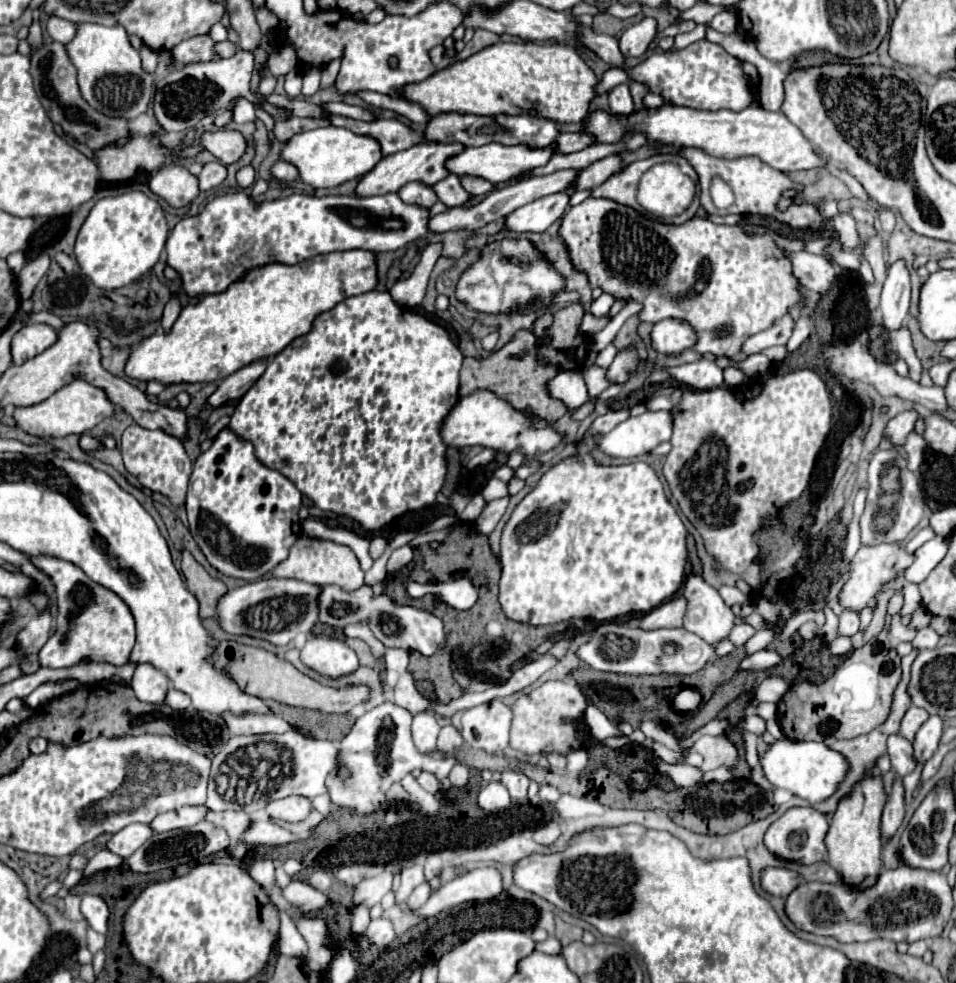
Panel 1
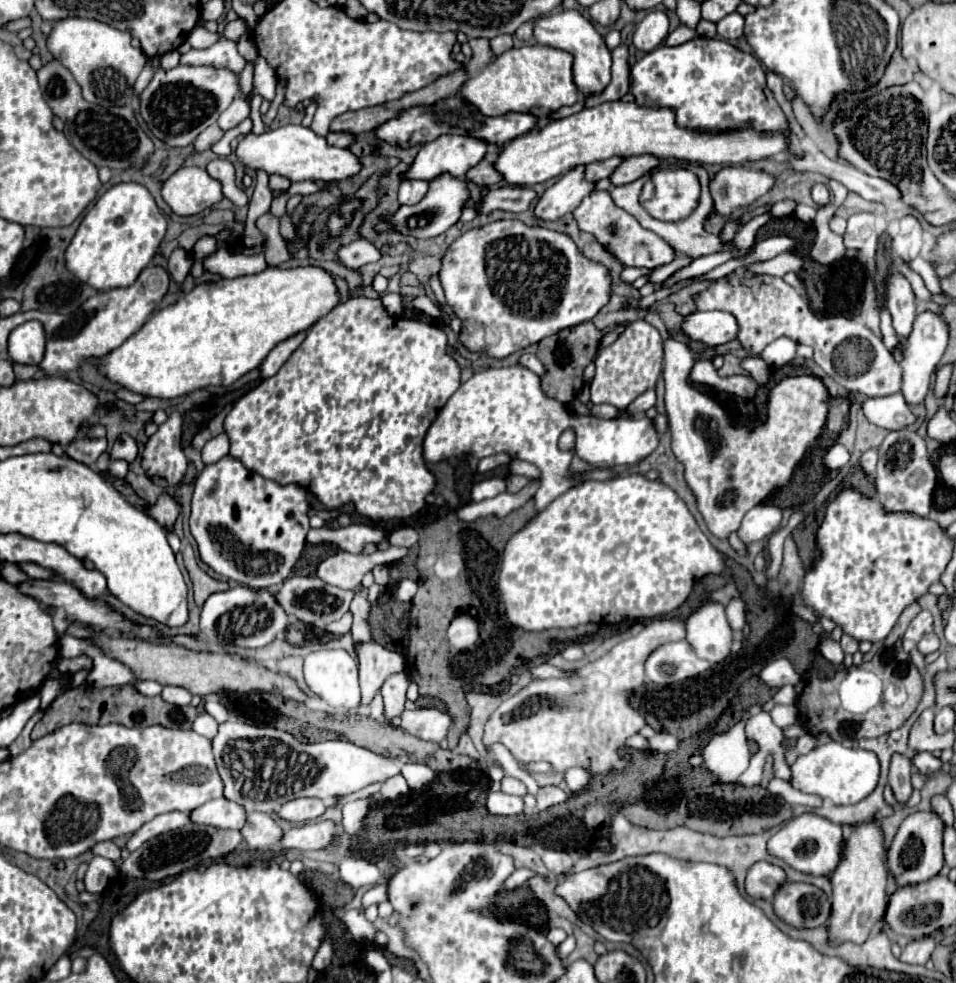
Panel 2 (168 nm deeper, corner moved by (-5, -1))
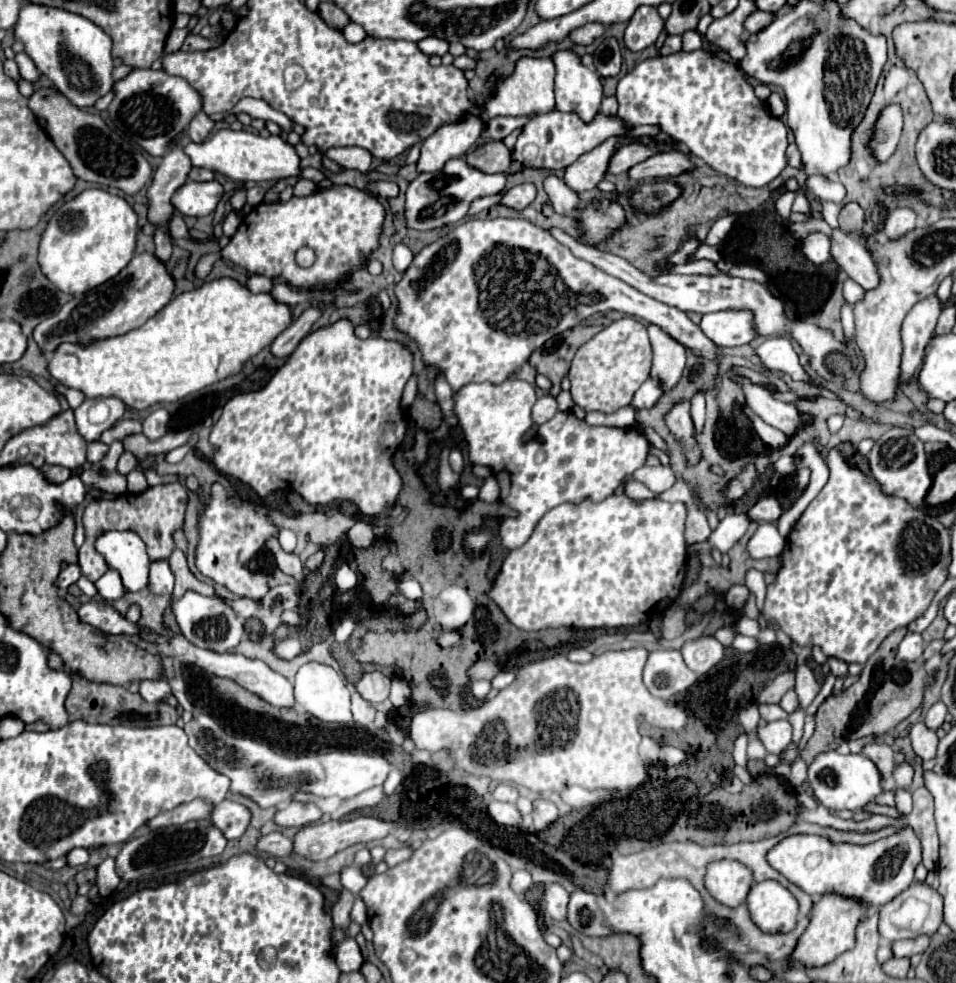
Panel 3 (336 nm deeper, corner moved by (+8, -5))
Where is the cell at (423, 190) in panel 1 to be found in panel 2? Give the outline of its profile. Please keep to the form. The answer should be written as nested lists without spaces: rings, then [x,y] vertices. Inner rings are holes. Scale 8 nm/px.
[[[403,181],[399,187],[399,203],[401,205],[415,205],[427,193],[427,181]]]

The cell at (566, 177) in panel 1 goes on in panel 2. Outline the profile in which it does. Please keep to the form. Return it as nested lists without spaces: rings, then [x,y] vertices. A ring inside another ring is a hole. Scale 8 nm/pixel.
[[[611,157],[611,159],[605,159],[605,161],[595,161],[591,165],[587,165],[585,169],[585,177],[589,181],[599,181],[603,177],[609,177],[625,159],[623,157]]]

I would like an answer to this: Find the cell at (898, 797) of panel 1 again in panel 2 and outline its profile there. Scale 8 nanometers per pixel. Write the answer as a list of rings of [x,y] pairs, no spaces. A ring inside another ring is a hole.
[[[895,753],[889,765],[889,785],[897,797],[897,801],[907,801],[911,795],[911,761],[905,755]]]

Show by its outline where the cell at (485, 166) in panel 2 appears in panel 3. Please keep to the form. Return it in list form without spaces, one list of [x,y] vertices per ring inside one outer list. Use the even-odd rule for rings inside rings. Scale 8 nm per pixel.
[[[490,141],[470,151],[466,163],[482,173],[504,173],[510,169],[510,149],[502,141]]]

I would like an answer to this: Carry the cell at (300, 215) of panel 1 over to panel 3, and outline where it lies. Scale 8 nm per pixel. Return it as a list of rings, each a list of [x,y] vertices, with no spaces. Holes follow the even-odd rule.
[[[464,159],[448,161],[440,171],[434,173],[420,173],[406,189],[406,227],[416,231],[430,231],[458,223],[476,197],[496,195],[504,189],[504,183],[504,173],[478,173],[476,169],[470,169]]]

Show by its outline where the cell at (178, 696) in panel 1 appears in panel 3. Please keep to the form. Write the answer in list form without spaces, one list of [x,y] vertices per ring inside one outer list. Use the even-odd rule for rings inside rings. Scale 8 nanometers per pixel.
[[[166,679],[160,681],[142,681],[140,683],[140,695],[148,701],[148,703],[164,703],[166,697],[172,695],[170,685]]]

